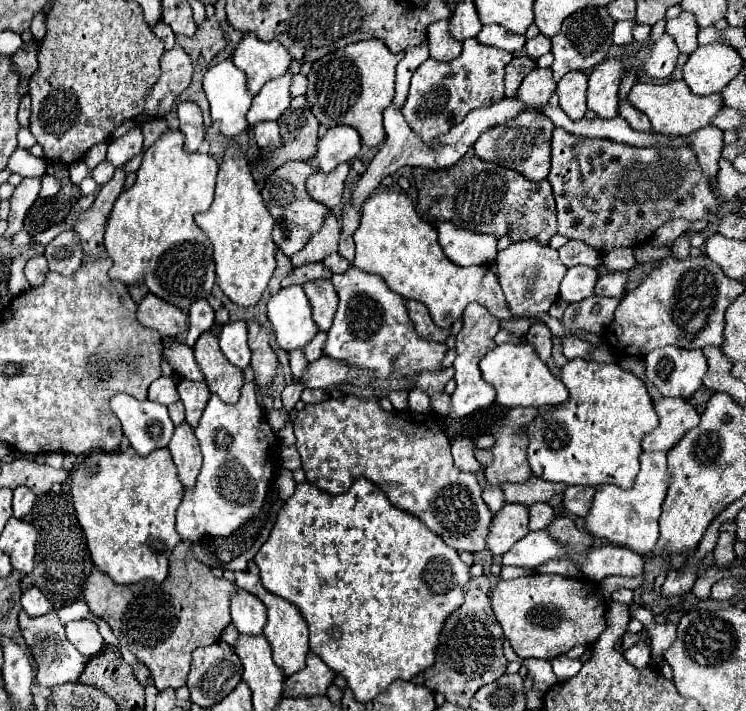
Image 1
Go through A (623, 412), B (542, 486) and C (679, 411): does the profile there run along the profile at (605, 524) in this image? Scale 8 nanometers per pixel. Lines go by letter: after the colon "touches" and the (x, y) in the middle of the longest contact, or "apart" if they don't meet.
A: touches (624, 487)
B: apart
C: touches (655, 451)

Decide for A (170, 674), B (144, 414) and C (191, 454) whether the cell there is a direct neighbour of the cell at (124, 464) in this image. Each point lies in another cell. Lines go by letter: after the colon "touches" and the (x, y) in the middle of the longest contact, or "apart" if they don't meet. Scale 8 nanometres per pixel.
A: touches (142, 579)
B: touches (148, 453)
C: touches (175, 467)

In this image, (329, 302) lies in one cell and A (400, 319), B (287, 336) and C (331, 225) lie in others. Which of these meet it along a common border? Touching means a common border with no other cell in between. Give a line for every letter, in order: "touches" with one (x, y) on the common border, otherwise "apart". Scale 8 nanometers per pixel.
A: touches (337, 306)
B: touches (311, 308)
C: apart

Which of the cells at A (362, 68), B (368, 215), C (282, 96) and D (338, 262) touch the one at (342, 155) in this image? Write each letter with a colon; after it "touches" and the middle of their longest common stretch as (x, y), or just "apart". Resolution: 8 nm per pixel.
A: touches (351, 127)
B: apart
C: apart
D: apart

